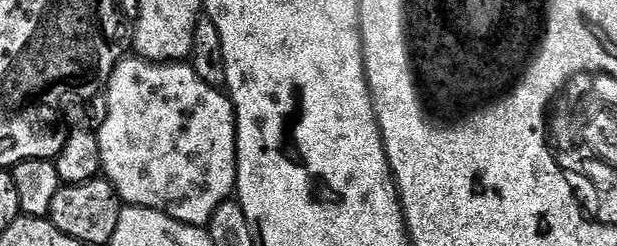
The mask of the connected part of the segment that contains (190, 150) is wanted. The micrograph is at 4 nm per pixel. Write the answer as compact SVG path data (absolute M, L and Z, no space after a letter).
M122 58L116 64L113 73L109 75L108 85L103 92L103 97L105 96L105 121L99 124L97 128L97 142L104 179L109 181L109 185L117 193L118 201L124 202L126 205L162 212L171 218L175 218L181 224L208 225L218 206L223 201L230 199L237 187L237 118L233 115L233 101L224 91L207 86L207 82L203 82L203 78L199 78L199 74L195 74L192 63L155 64L151 60L129 59Z

